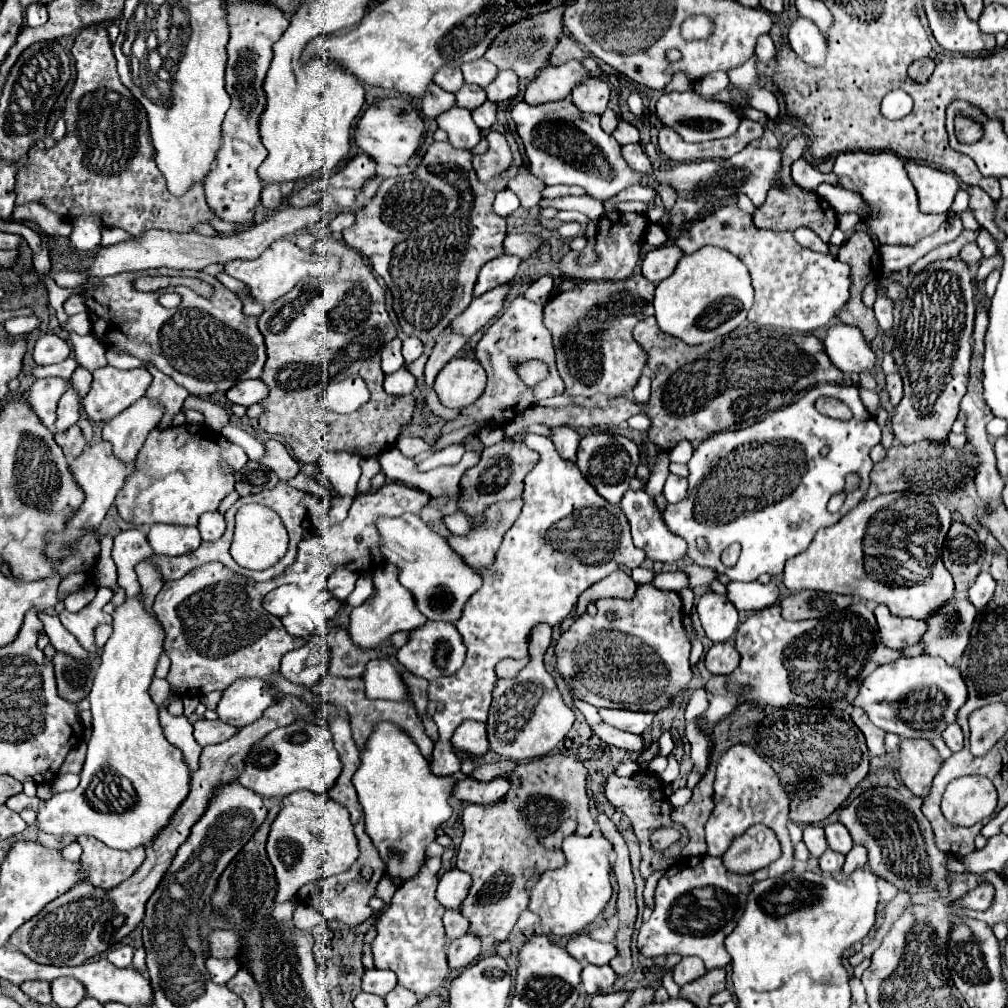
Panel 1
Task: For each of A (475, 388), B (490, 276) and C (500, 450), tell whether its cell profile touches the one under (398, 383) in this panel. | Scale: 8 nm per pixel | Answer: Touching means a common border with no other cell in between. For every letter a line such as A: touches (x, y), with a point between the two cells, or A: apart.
A: apart
B: apart
C: apart

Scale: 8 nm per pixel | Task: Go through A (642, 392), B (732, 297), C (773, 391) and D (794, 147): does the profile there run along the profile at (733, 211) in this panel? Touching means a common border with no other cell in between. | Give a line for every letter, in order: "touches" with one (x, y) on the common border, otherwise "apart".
A: apart
B: touches (736, 257)
C: touches (778, 328)
D: touches (767, 228)

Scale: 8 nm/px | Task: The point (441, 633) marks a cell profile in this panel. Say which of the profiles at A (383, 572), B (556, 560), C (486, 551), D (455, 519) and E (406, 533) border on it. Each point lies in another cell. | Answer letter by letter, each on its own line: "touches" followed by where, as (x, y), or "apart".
A: touches (418, 626)
B: touches (465, 654)
C: apart
D: apart
E: touches (440, 620)

